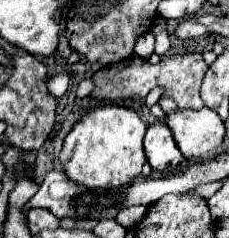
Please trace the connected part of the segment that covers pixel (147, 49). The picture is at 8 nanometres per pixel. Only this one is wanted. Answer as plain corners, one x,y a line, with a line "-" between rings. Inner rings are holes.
147,32
145,36
141,36
141,38
137,40
137,44
135,44
135,54
141,56
141,58
145,58
145,60
149,60
151,54
153,54
153,48
155,48
155,36
153,36
153,32

